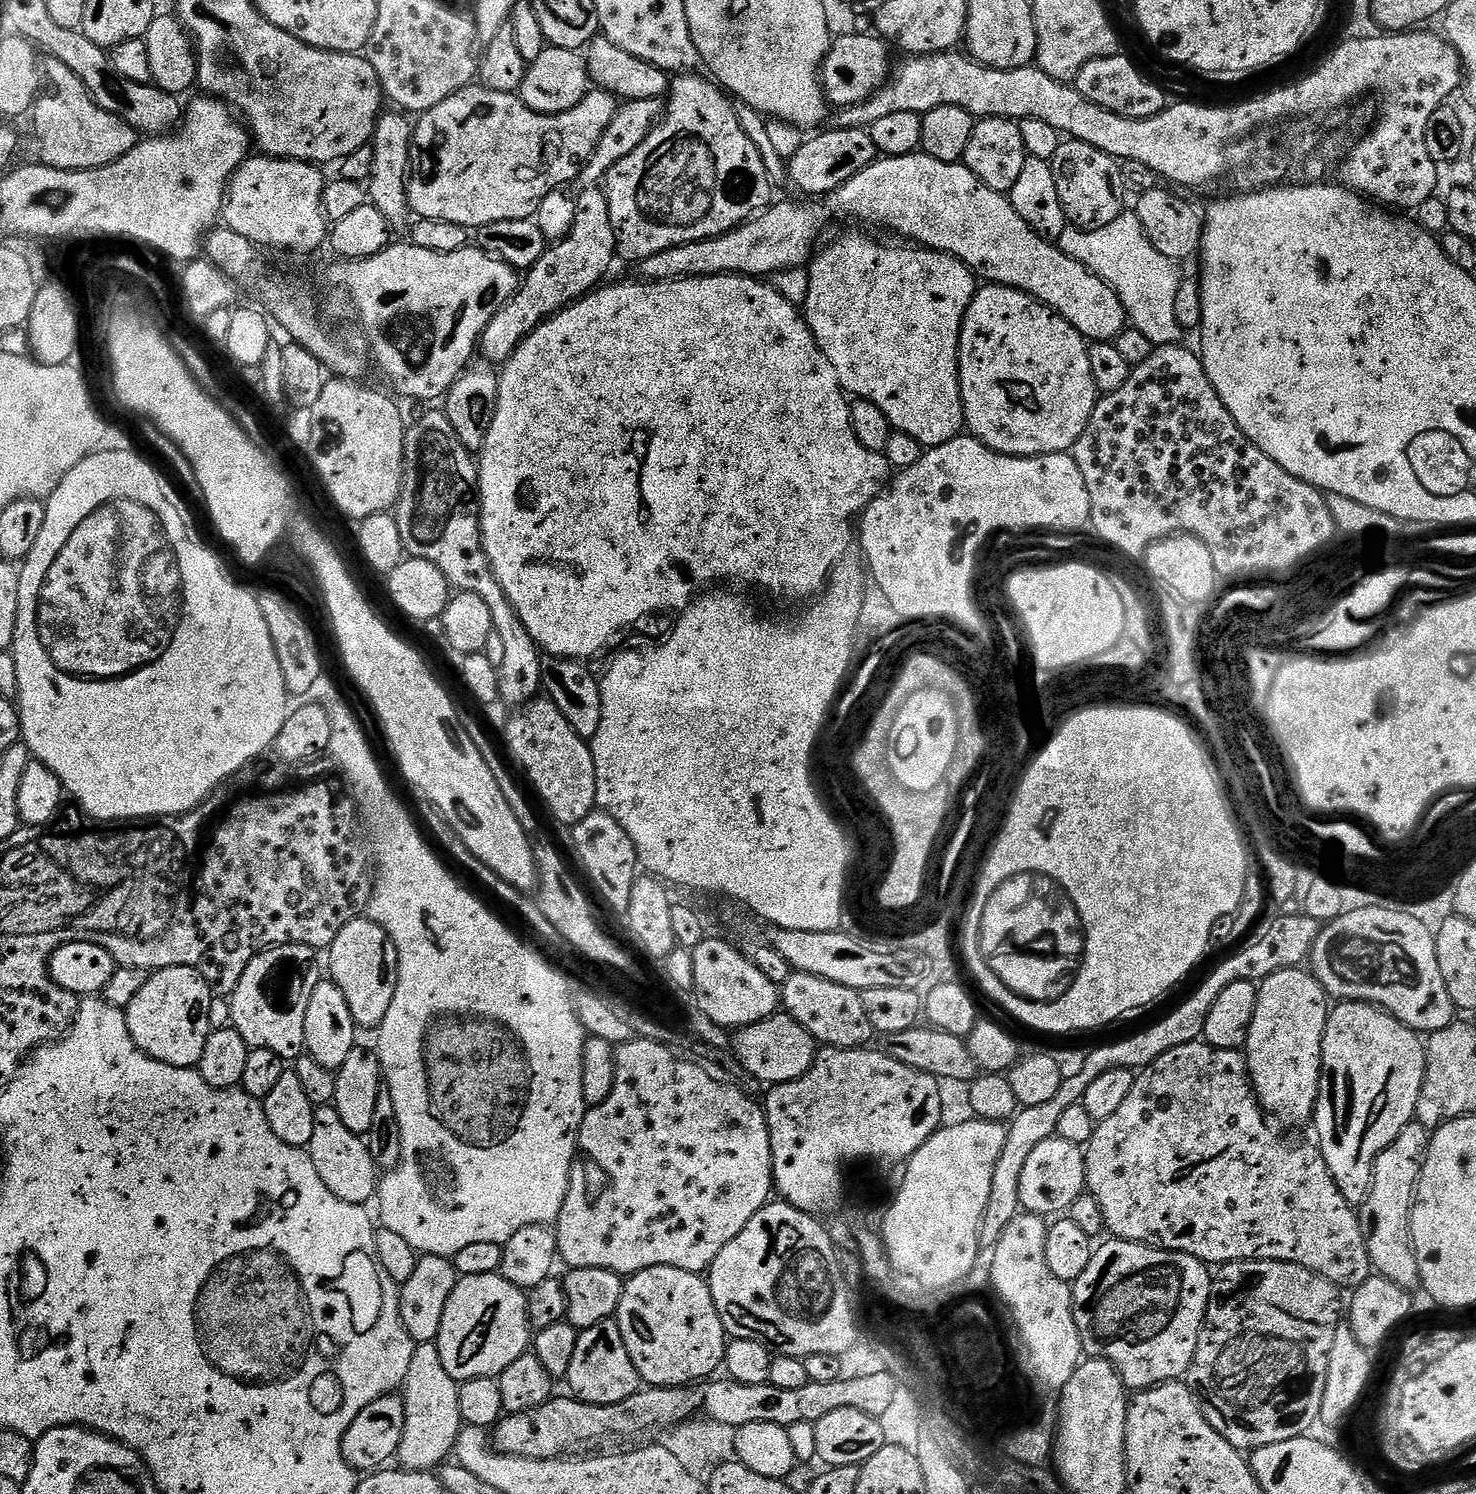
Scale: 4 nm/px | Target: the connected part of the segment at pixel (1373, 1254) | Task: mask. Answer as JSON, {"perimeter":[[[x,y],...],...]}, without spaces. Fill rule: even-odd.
{"perimeter":[[[1407,1124],[1402,1134],[1398,1134],[1398,1138],[1394,1138],[1394,1142],[1390,1142],[1390,1146],[1382,1150],[1382,1154],[1378,1154],[1372,1171],[1372,1189],[1362,1205],[1362,1220],[1366,1225],[1368,1253],[1373,1269],[1409,1294],[1421,1287],[1410,1229],[1412,1202],[1416,1198],[1416,1184],[1420,1181],[1422,1166],[1426,1162],[1429,1139],[1430,1129],[1425,1124]]]}

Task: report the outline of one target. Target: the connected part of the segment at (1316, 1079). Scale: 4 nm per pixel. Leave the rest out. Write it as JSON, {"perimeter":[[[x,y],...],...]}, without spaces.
{"perimeter":[[[1303,967],[1278,970],[1259,985],[1246,1059],[1252,1086],[1265,1109],[1285,1108],[1296,1116],[1313,1115],[1320,1093],[1322,1042],[1329,1011],[1328,993]]]}

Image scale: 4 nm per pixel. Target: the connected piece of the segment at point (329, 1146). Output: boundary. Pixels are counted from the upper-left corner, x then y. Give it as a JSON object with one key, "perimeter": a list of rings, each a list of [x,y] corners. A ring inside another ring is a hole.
{"perimeter":[[[320,1106],[316,1110],[314,1138],[310,1138],[307,1151],[314,1162],[314,1167],[322,1177],[322,1182],[330,1189],[330,1194],[342,1198],[342,1202],[354,1202],[367,1205],[368,1199],[378,1192],[378,1160],[373,1149],[364,1145],[363,1135],[351,1132],[340,1120],[335,1107]]]}

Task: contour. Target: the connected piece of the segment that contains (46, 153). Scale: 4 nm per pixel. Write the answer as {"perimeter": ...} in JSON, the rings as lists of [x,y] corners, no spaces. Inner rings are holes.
{"perimeter":[[[45,59],[42,76],[47,87],[49,84],[52,89],[36,97],[30,119],[36,127],[36,140],[40,143],[39,159],[43,163],[71,172],[101,168],[124,156],[137,144],[136,129],[95,104],[78,74],[74,74],[74,70],[68,69],[63,62]]]}

